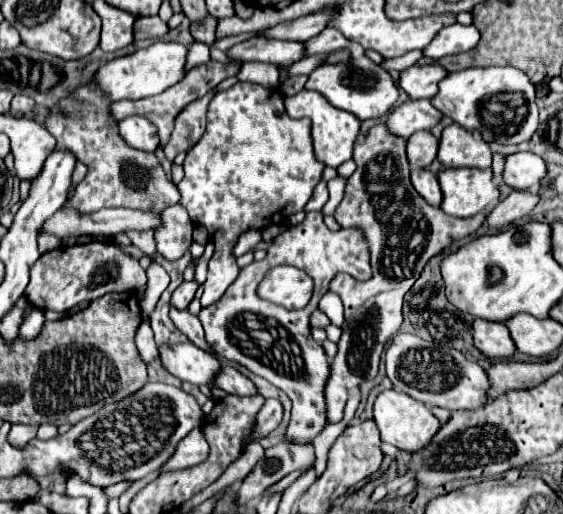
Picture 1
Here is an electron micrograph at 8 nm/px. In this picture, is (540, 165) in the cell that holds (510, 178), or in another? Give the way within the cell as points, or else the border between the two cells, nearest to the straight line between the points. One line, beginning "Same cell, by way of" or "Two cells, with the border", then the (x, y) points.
Same cell, by way of (513, 182)

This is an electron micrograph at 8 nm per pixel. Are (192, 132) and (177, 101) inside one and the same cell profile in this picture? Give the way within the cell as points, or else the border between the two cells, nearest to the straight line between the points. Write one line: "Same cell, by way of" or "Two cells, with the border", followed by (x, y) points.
Two cells, with the border (163, 149), (170, 141), (174, 122), (178, 114), (184, 108), (187, 108), (188, 104), (194, 103), (194, 100), (202, 98), (202, 96), (215, 89)

